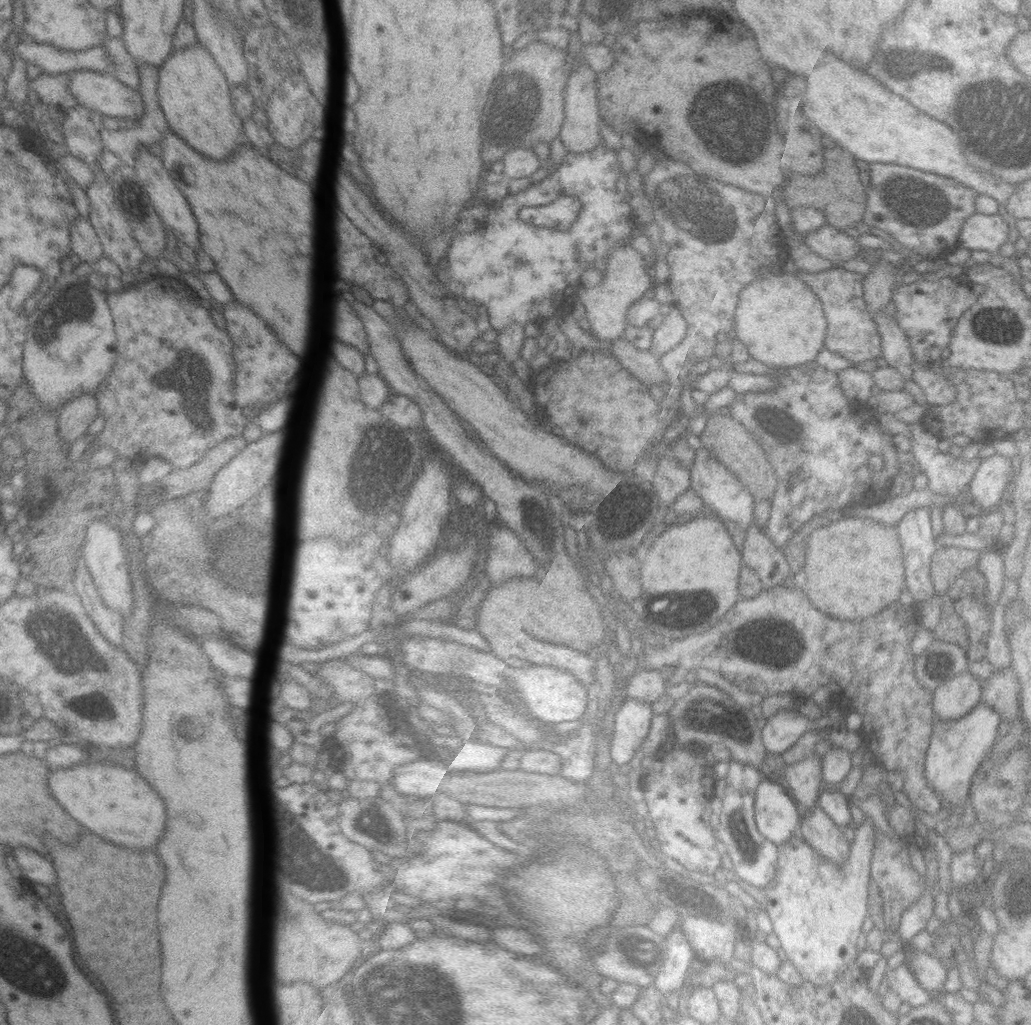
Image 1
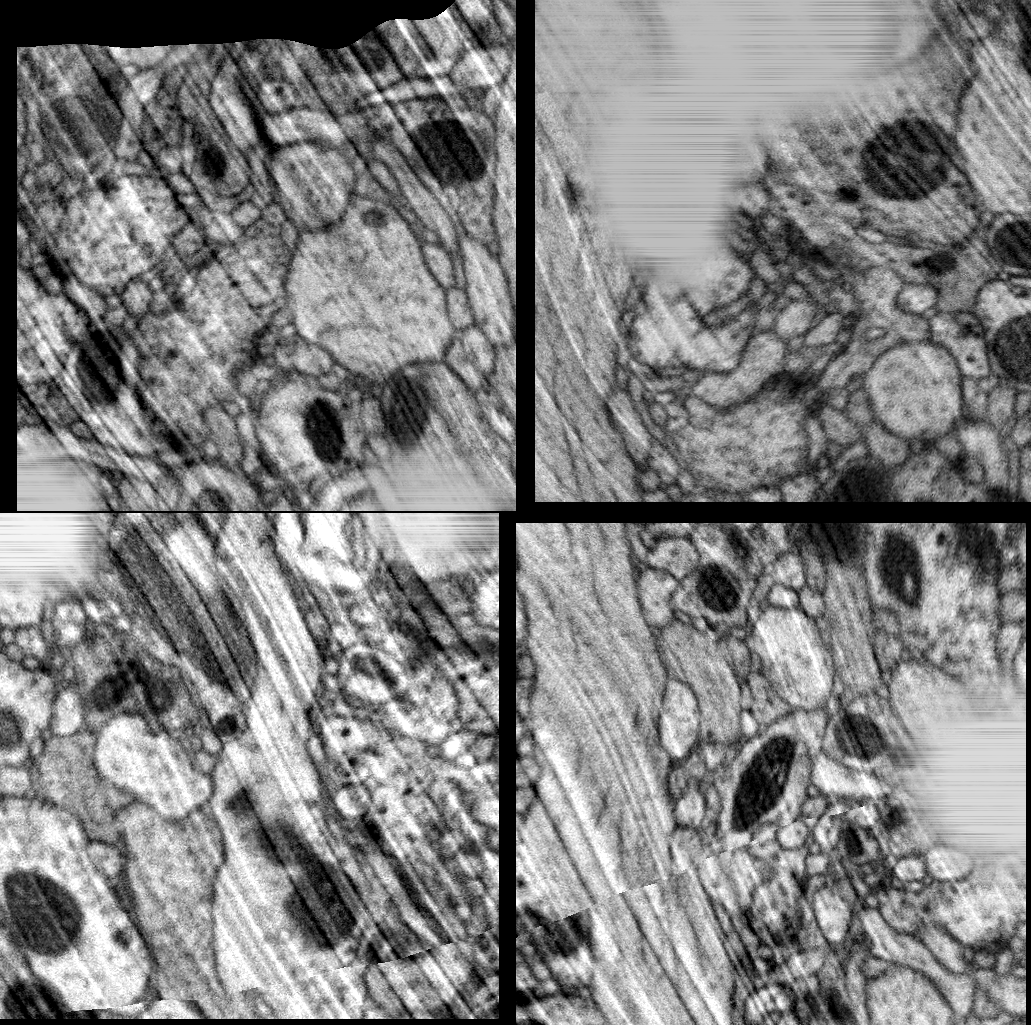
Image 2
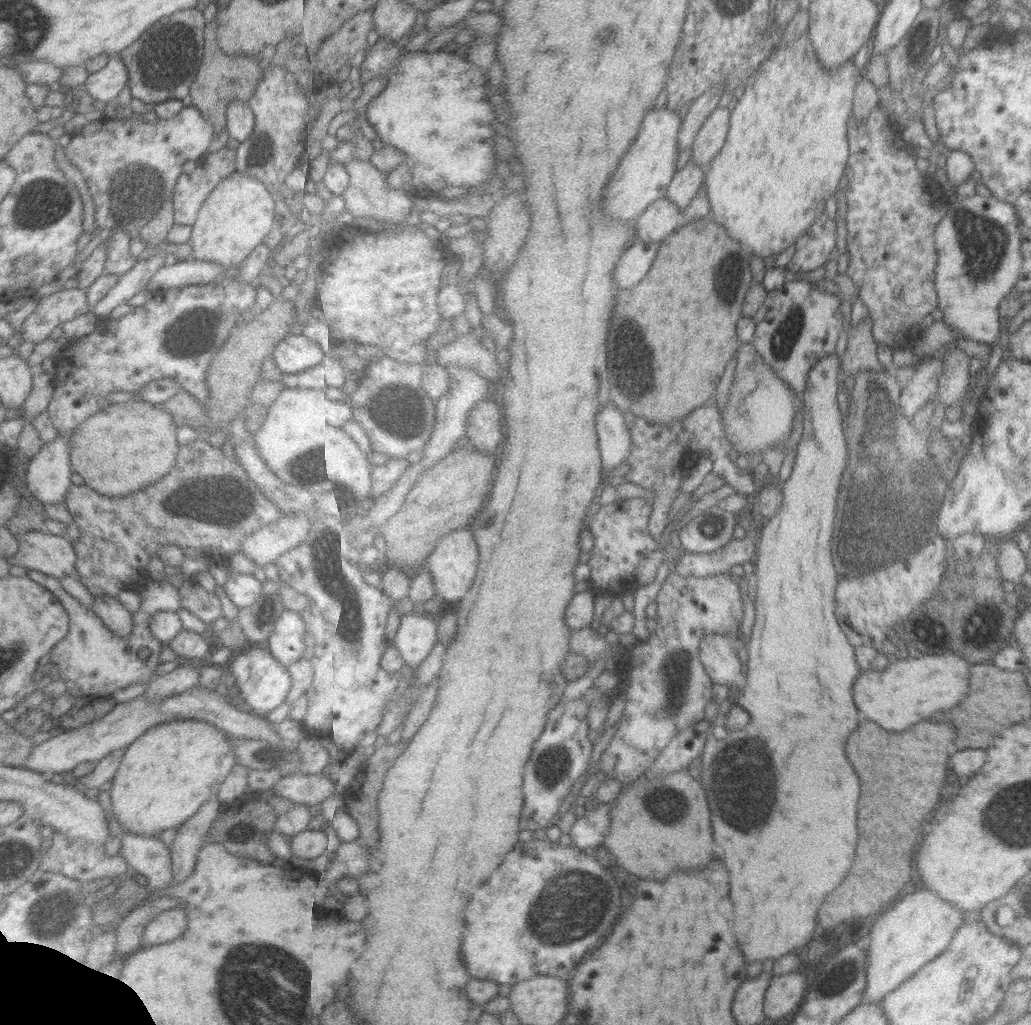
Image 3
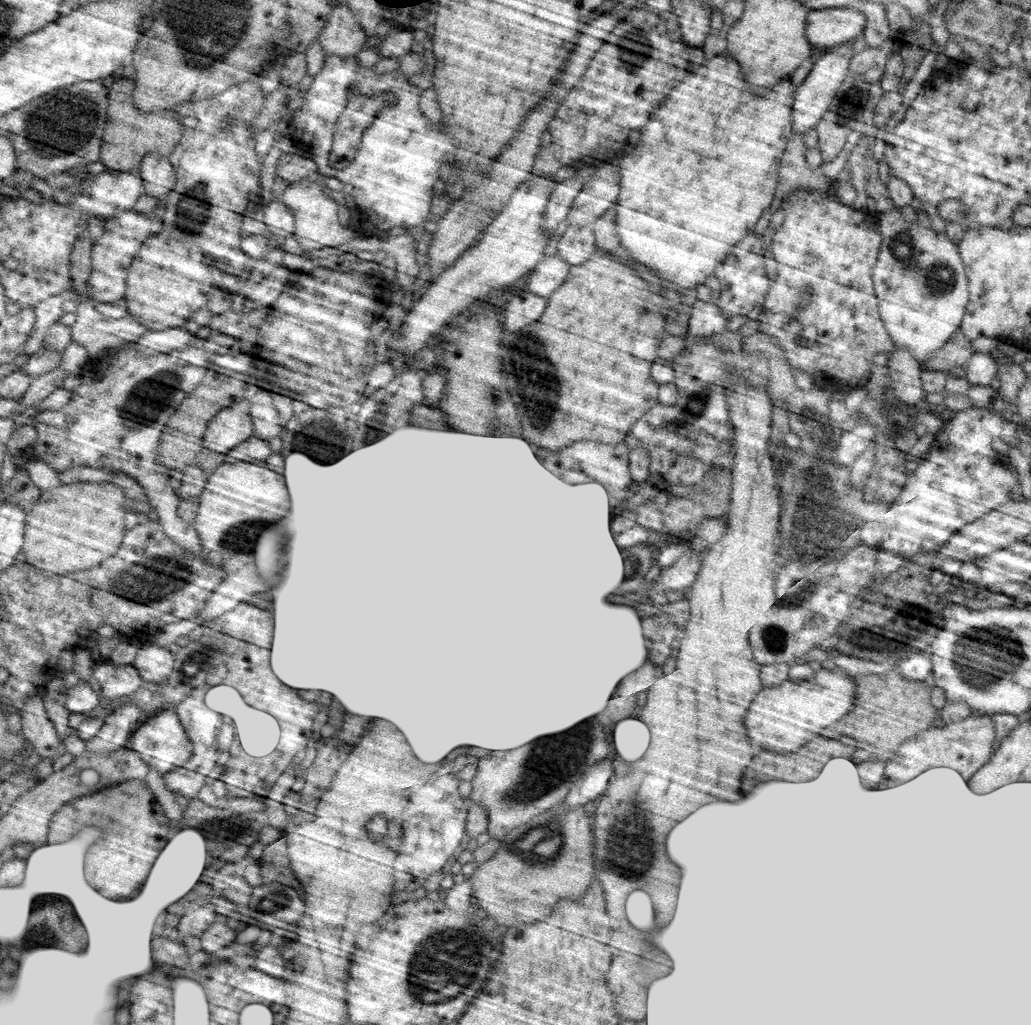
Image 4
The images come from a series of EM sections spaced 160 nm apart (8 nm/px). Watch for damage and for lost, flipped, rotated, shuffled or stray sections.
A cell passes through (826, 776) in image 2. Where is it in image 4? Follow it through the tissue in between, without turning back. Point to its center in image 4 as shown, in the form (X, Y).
(384, 419)

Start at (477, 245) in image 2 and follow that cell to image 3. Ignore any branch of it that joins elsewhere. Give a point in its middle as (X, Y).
(647, 171)

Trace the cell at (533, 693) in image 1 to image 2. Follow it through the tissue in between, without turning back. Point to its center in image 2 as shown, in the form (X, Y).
(679, 730)

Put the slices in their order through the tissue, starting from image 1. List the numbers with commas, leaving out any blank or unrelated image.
1, 4, 3, 2

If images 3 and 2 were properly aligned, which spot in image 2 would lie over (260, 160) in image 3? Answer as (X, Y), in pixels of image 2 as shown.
(897, 320)

